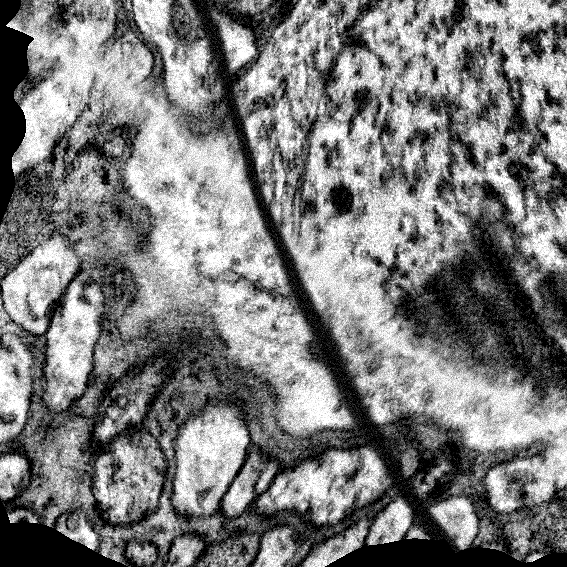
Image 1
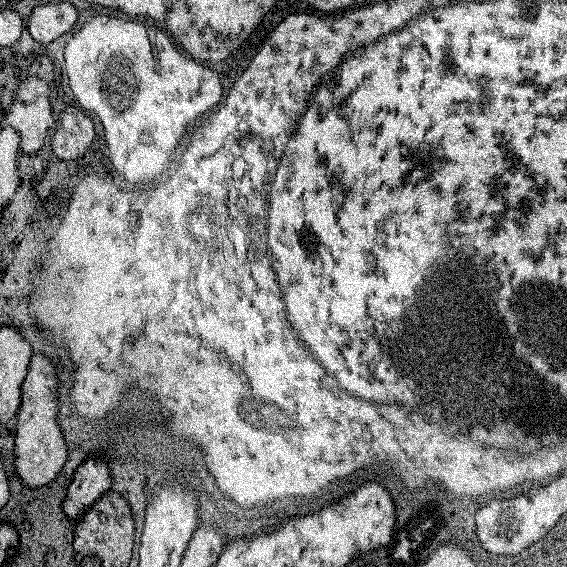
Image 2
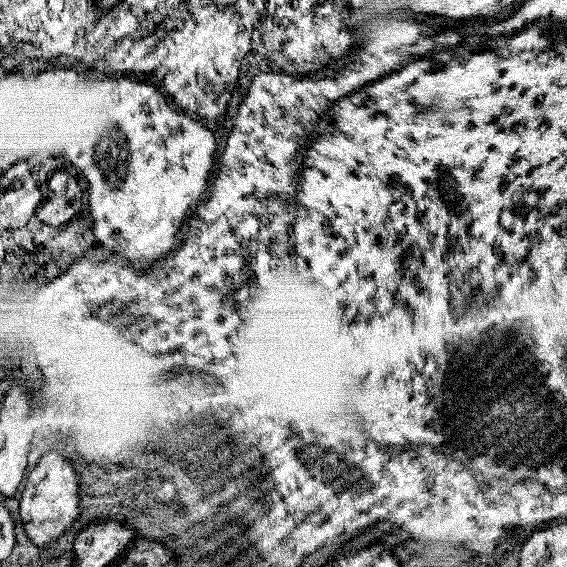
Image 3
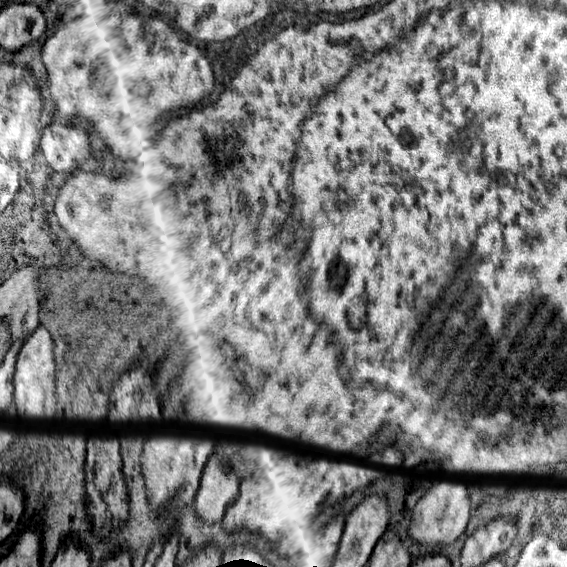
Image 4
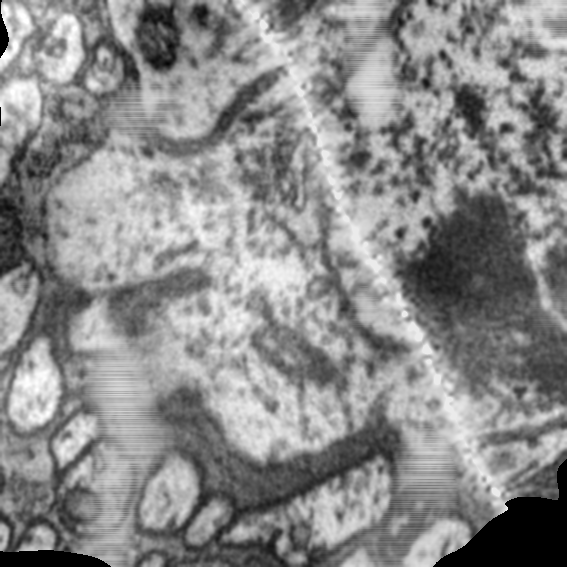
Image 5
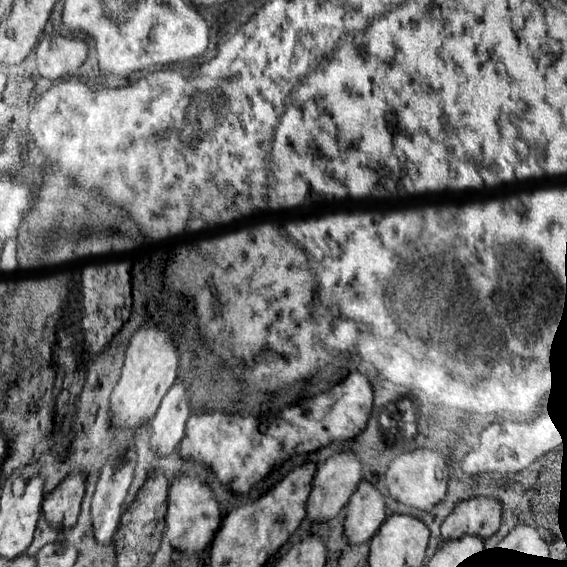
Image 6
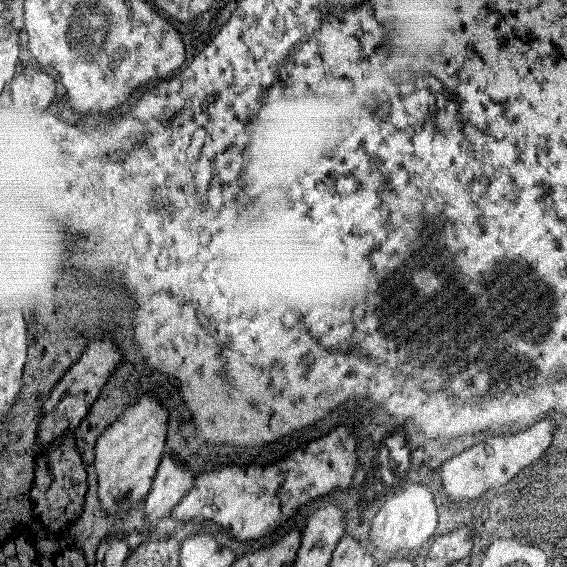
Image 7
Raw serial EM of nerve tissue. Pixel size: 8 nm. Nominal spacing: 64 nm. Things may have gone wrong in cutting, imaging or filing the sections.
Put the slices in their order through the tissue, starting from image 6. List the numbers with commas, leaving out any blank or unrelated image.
6, 4, 7, 1, 2, 5, 3

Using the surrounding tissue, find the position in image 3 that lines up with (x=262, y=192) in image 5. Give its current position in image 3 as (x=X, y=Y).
(x=233, y=300)

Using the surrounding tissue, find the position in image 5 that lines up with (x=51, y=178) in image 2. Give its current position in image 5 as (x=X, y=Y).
(x=82, y=105)

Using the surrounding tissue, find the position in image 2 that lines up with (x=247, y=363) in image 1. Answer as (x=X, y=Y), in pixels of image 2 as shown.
(x=193, y=417)

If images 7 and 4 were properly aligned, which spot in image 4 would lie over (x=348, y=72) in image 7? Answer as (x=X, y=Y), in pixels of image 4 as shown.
(x=379, y=107)

